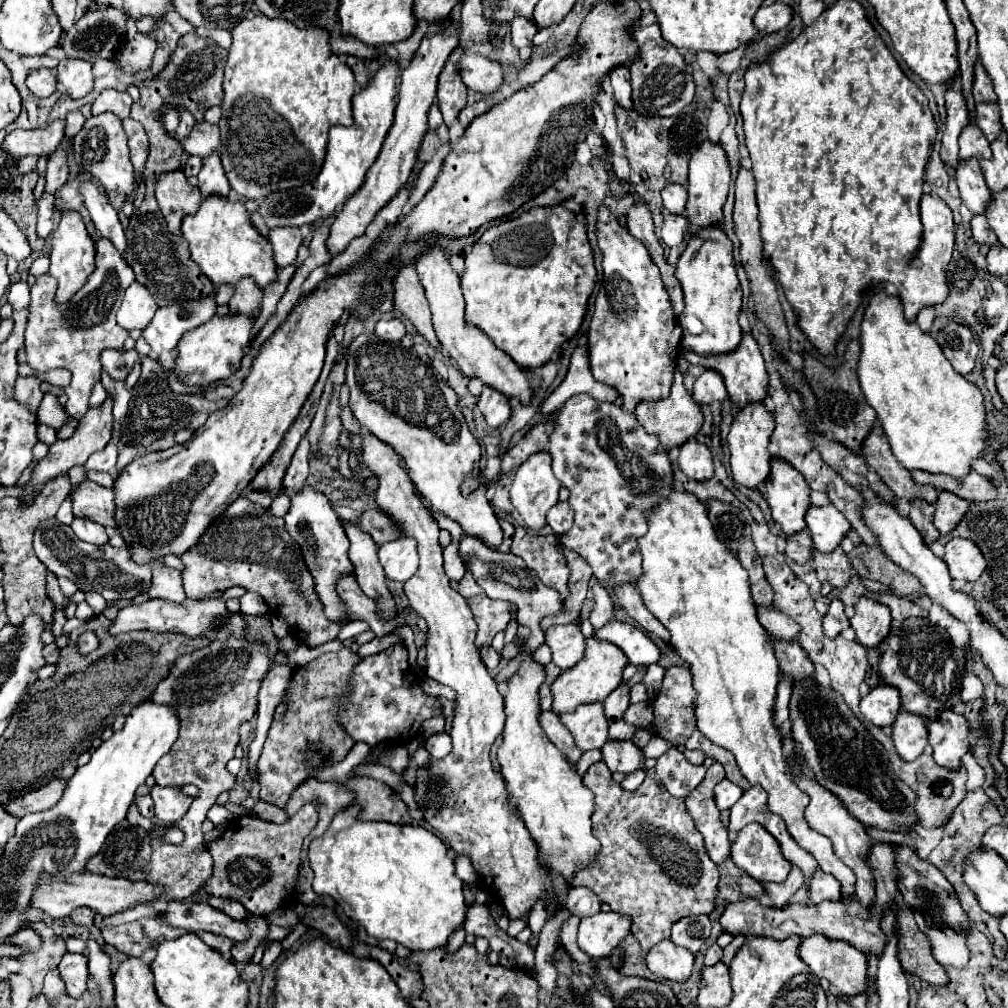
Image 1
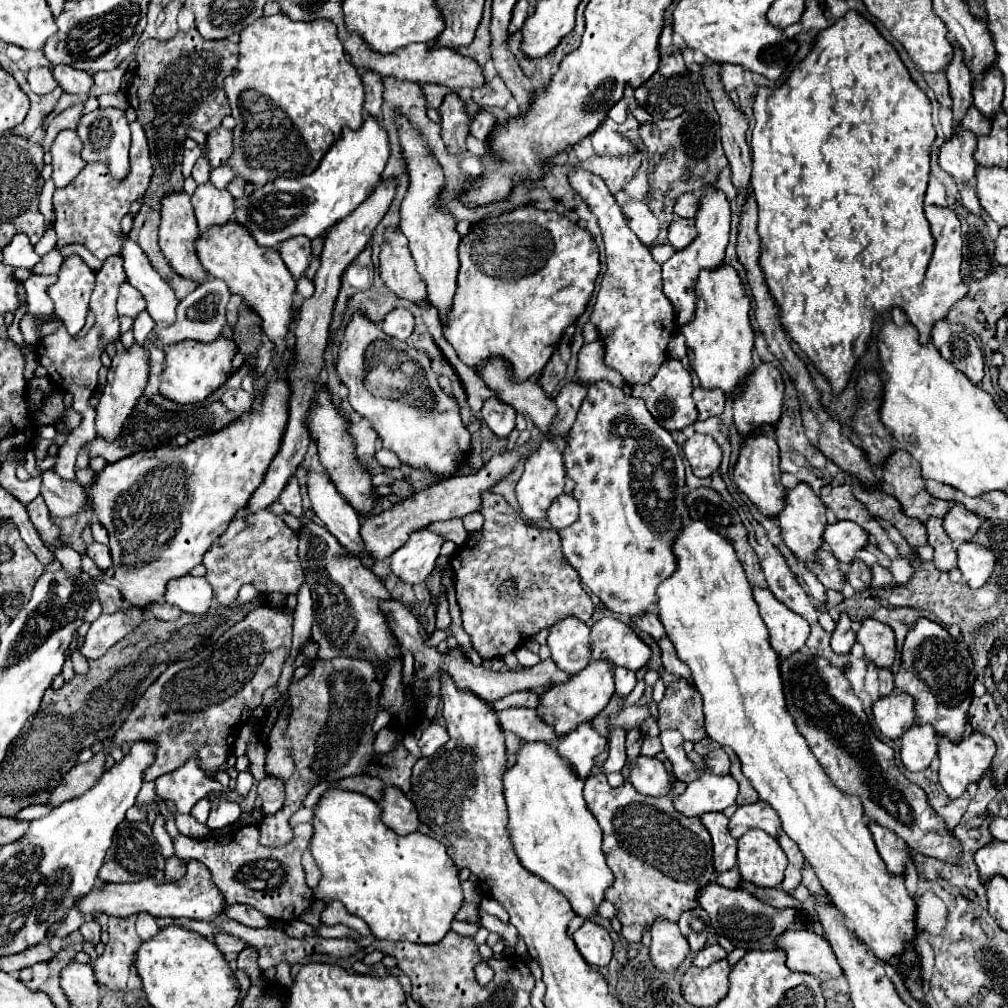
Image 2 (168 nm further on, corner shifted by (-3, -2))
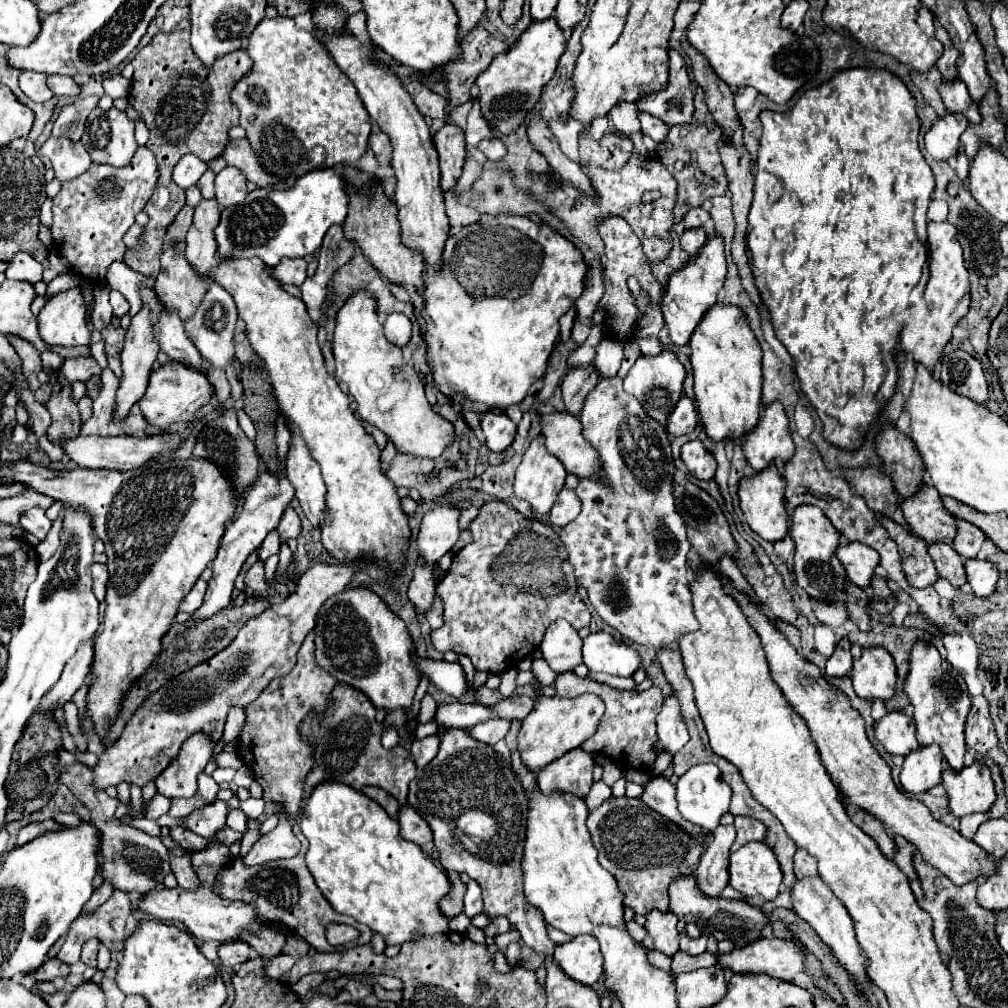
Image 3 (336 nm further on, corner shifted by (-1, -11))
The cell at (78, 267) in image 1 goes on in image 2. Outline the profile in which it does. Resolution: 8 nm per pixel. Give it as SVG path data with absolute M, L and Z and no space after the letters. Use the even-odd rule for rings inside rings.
M77 255L67 257L61 265L57 283L49 287L49 297L55 303L53 315L61 319L69 335L77 335L83 329L93 287L95 275L83 259Z

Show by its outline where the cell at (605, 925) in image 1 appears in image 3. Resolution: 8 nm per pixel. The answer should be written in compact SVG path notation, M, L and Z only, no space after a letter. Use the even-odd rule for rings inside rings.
M581 934L573 940L559 944L553 958L573 980L593 986L603 974L603 956L595 936Z

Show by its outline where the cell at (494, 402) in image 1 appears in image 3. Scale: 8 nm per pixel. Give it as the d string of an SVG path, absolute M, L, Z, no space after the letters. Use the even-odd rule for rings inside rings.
M505 214L481 216L459 234L449 236L443 250L443 272L435 272L429 266L425 268L425 342L429 344L429 364L435 368L435 384L443 394L461 402L463 408L475 412L489 410L481 414L481 428L491 452L503 452L511 446L517 424L497 410L519 404L529 388L543 378L549 354L559 338L559 318L583 294L587 272L589 266L579 248L557 230L547 224L537 224L527 216Z

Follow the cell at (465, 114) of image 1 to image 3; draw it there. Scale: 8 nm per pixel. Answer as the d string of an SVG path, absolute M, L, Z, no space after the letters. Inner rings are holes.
M485 138L485 140L481 140L479 144L477 144L477 148L489 158L489 160L501 160L505 154L507 154L507 150L505 150L505 146L503 146L503 142L499 140L499 138Z

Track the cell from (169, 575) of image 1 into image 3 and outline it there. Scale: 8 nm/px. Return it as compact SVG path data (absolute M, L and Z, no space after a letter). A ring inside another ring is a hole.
M197 580L195 586L191 588L191 592L183 598L183 602L179 604L179 612L187 612L187 614L193 614L201 604L203 604L203 596L205 596L205 590L207 590L207 582L205 580Z

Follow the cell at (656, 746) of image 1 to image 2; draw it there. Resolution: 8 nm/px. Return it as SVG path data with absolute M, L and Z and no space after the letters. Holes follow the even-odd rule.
M691 751L687 757L699 767L699 777L675 797L675 807L679 807L683 815L701 817L703 813L725 811L729 805L733 805L739 795L737 781L731 775L715 775L705 765L705 759L695 751Z

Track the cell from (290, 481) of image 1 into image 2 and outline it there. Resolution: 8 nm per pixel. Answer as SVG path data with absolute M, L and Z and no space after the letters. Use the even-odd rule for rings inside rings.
M297 477L291 479L291 483L287 483L287 487L283 489L283 495L279 499L287 513L293 515L293 517L301 517L303 515L303 509L301 509L301 495L299 495L299 483L297 483Z

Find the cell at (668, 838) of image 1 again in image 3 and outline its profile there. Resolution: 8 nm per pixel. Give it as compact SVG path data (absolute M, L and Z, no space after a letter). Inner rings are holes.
M611 796L607 798L601 806L593 808L587 818L587 828L593 838L593 846L599 852L599 864L611 872L617 880L619 892L623 894L623 904L633 908L635 914L647 916L651 910L659 912L669 912L669 884L673 880L679 880L681 876L693 876L695 868L707 848L705 840L693 838L689 832L679 824L671 824L671 820L665 820L659 812L653 812L649 806L645 806L637 798L627 798L627 796Z

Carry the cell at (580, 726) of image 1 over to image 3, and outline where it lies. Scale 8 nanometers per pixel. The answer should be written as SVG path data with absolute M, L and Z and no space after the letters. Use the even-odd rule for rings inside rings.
M575 748L575 752L567 752L565 756L553 760L537 774L537 784L543 792L571 792L585 798L593 784L593 756L583 748Z

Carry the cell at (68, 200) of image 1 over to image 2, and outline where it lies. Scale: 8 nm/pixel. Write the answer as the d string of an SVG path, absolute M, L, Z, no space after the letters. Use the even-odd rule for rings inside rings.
M139 121L131 123L131 133L133 133L133 143L131 143L131 169L129 175L123 181L117 181L111 177L109 169L105 165L89 163L71 185L57 189L53 195L53 211L55 211L55 225L53 229L57 231L57 245L69 245L69 243L81 243L85 245L97 259L107 259L111 255L119 255L123 249L123 231L121 231L121 219L129 213L129 207L133 201L143 199L151 175L153 175L153 163L149 157L149 145L145 131ZM71 227L77 227L71 233Z

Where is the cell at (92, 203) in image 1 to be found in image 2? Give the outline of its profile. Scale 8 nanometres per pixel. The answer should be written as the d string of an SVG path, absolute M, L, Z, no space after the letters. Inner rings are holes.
M125 239L121 257L125 261L127 281L143 293L147 313L153 317L153 321L173 325L179 299L175 297L173 289L163 281L163 277L151 267L151 261L141 251L141 247L135 245L131 239Z

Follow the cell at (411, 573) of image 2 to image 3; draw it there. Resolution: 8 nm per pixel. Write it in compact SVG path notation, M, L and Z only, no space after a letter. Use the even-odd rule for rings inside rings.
M435 506L425 514L417 536L417 560L435 564L455 546L459 538L459 514L457 506Z

